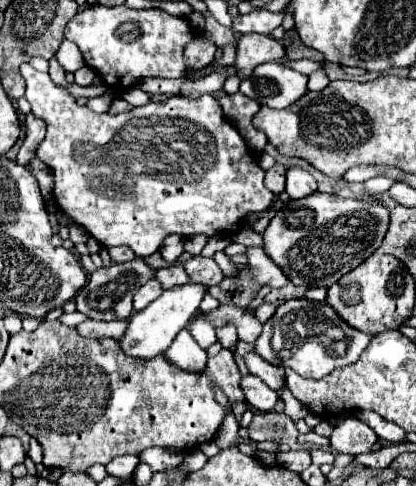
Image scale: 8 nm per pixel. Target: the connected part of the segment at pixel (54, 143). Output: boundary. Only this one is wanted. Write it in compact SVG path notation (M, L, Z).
M22 64L20 72L22 72L24 80L26 80L26 100L32 104L32 112L36 116L40 116L48 124L46 138L42 140L36 154L38 154L38 158L42 162L48 164L48 168L54 174L56 202L78 226L82 226L102 246L106 246L106 248L110 248L110 246L130 246L138 258L146 258L146 256L154 254L160 248L162 240L166 236L170 236L170 234L178 234L178 236L184 236L184 238L196 236L196 234L204 234L204 236L228 234L232 230L238 230L246 216L256 214L256 212L264 212L264 210L270 208L274 194L264 186L264 170L258 166L252 150L248 148L248 144L244 142L240 132L228 122L228 118L224 116L224 112L222 112L222 108L220 108L220 104L216 102L214 96L210 96L210 94L204 94L200 98L170 96L170 98L166 98L162 102L148 102L146 106L132 108L130 112L124 112L124 114L96 114L88 106L78 106L74 96L68 94L62 86L56 86L46 72L34 70L30 64Z

